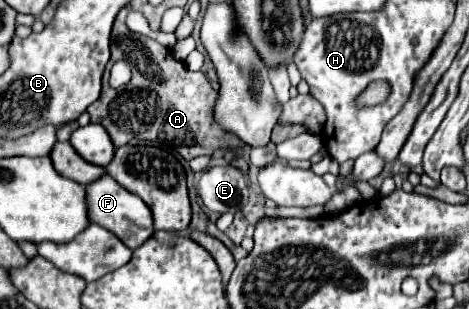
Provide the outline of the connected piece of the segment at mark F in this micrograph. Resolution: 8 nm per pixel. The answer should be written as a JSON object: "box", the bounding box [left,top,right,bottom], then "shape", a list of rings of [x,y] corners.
{"box":[85,175,155,249],"shape":[[[103,175],[97,181],[87,183],[85,185],[85,197],[87,197],[89,221],[109,229],[111,233],[115,233],[129,249],[137,249],[143,241],[147,241],[155,233],[151,213],[149,213],[147,205],[143,205],[143,199],[135,197],[133,193],[127,193],[127,189],[123,189],[111,177]]]}

